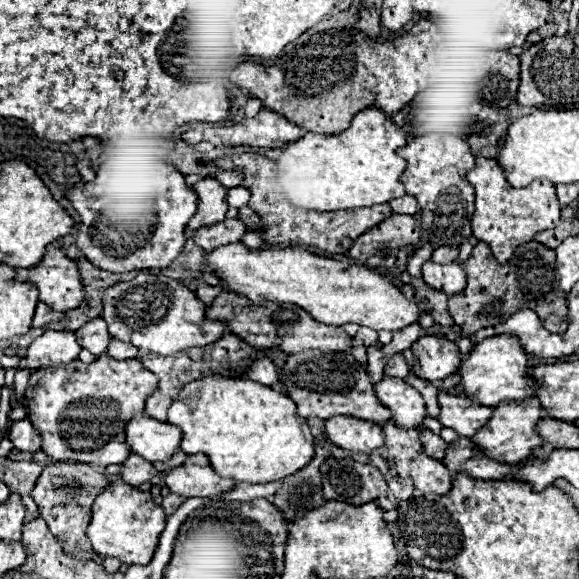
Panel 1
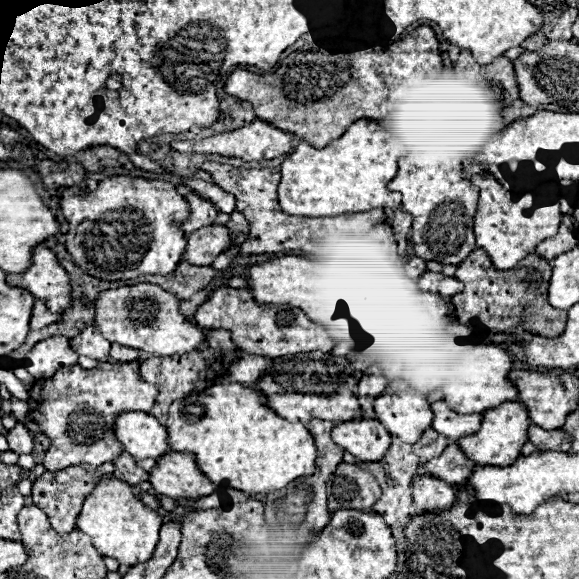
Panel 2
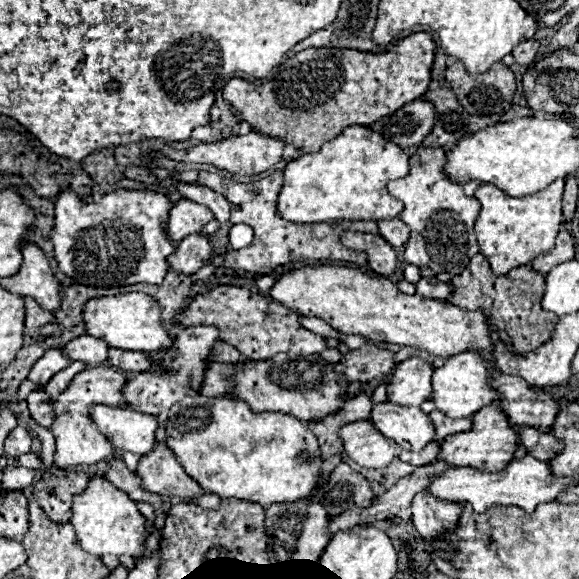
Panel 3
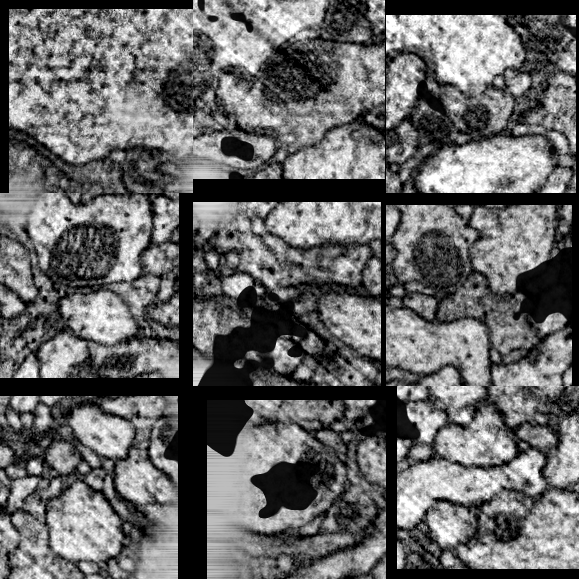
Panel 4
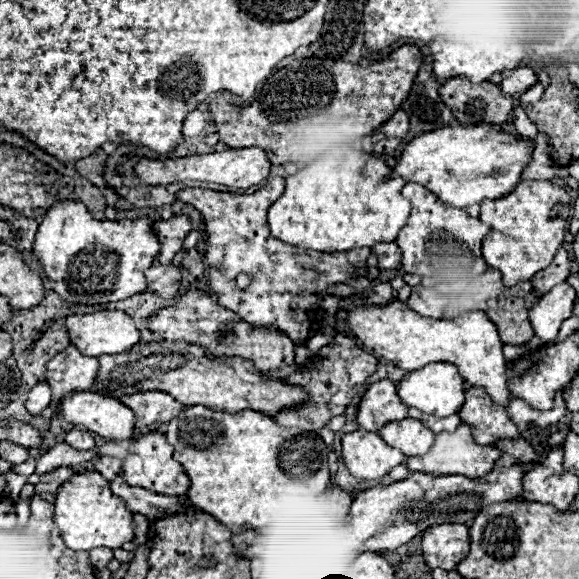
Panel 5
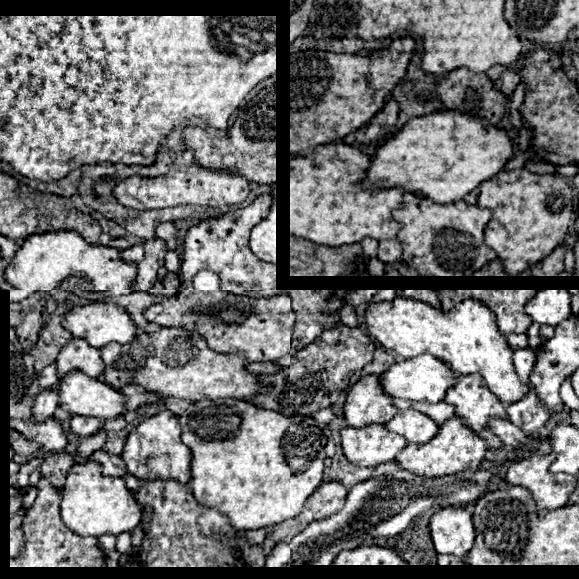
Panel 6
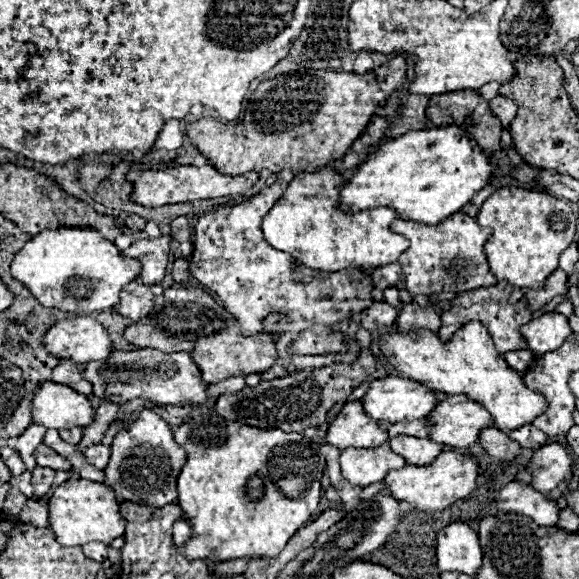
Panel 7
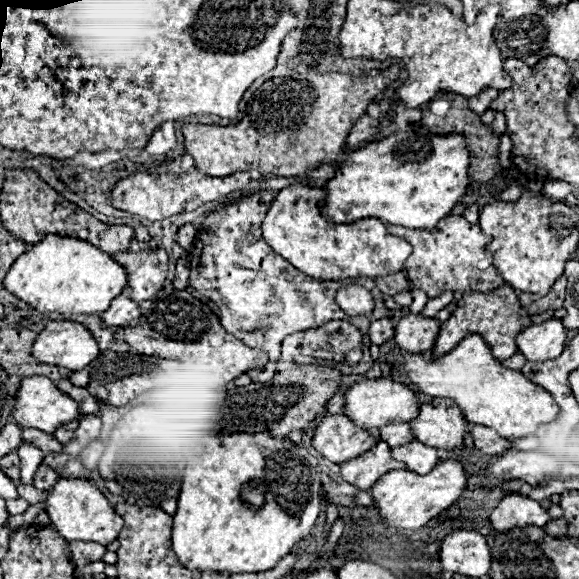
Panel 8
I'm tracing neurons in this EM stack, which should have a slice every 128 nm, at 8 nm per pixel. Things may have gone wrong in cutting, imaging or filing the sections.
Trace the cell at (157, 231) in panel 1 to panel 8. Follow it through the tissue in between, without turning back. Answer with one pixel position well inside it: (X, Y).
(63, 276)

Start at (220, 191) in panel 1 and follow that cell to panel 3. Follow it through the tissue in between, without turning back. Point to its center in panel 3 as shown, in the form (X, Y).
(186, 218)

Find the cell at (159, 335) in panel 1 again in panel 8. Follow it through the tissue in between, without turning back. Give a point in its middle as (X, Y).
(64, 344)

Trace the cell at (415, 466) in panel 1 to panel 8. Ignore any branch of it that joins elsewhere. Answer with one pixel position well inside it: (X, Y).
(465, 552)

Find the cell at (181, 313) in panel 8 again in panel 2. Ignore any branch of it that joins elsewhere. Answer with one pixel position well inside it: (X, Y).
(274, 331)

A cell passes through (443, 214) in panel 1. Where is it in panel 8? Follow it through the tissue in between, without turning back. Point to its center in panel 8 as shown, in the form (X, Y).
(452, 257)

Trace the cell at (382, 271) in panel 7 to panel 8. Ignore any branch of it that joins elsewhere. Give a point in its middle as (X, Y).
(393, 286)

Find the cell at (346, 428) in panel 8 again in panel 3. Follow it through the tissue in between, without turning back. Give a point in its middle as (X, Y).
(412, 383)

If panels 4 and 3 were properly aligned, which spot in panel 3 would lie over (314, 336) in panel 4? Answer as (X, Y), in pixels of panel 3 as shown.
(320, 327)

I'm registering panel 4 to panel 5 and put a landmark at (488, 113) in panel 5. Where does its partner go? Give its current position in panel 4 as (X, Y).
(485, 127)

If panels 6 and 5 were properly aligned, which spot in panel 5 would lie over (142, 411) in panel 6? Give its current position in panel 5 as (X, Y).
(133, 424)

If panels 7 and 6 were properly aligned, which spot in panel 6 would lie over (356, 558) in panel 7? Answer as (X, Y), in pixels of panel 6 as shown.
(356, 543)

